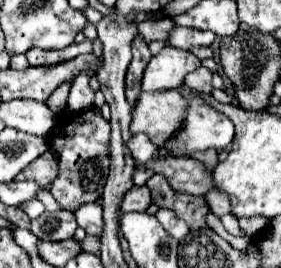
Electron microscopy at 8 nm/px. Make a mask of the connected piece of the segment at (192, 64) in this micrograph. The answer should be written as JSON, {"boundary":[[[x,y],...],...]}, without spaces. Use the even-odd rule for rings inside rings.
{"boundary":[[[164,47],[148,63],[142,79],[142,89],[150,93],[164,89],[178,89],[178,85],[184,83],[184,77],[198,67],[200,67],[200,59],[190,51]]]}

